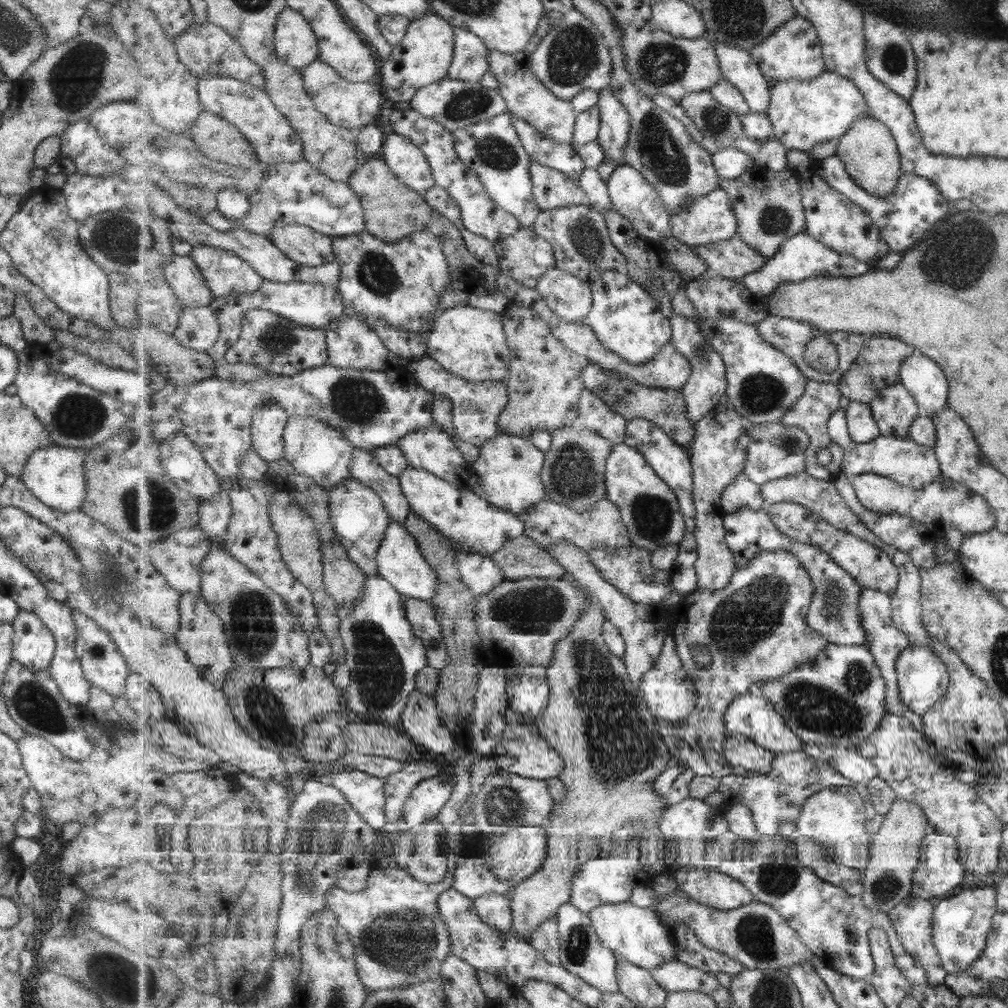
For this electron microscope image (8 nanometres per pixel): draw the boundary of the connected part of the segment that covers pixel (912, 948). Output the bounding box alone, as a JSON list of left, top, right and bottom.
[888,895,947,984]

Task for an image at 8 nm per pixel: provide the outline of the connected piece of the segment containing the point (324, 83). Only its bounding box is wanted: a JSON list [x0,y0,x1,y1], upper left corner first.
[302,60,385,130]

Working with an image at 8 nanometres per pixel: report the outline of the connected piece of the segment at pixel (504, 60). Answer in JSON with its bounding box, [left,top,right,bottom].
[488,49,579,144]

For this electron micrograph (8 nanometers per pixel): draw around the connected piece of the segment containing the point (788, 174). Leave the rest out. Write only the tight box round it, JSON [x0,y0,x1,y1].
[720,167,806,257]

